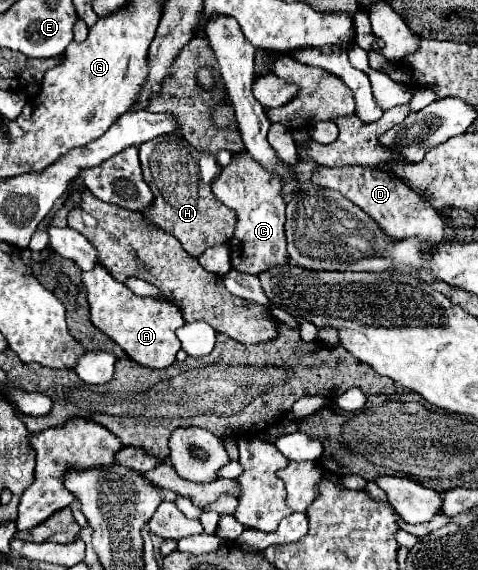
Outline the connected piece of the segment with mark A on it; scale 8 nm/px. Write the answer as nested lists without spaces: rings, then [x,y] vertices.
[[[102,266],[92,272],[82,272],[82,280],[88,290],[92,324],[112,338],[134,362],[148,368],[168,368],[176,360],[180,342],[174,332],[184,324],[184,318],[174,304],[160,298],[136,296],[130,288],[114,280]]]

